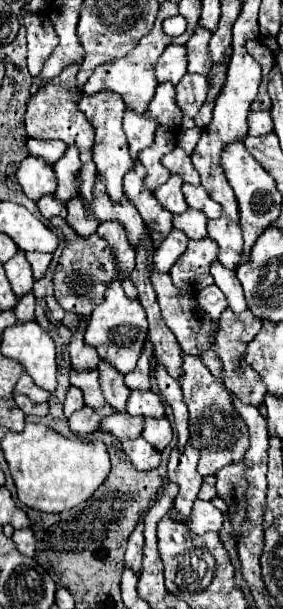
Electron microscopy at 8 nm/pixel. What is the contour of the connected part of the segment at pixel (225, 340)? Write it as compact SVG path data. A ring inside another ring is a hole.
M226 309L224 315L220 317L220 323L218 323L218 329L216 329L216 353L222 359L224 383L242 403L248 403L248 405L254 405L254 407L258 407L264 401L266 391L264 391L264 385L260 383L260 377L256 375L256 371L252 371L252 367L248 367L244 363L244 351L246 351L248 341L252 341L256 337L260 327L262 327L260 319L256 319L250 311L236 315L236 313Z

